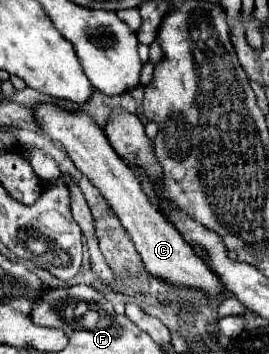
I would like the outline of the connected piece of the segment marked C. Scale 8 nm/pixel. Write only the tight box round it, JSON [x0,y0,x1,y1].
[34,104,224,298]

